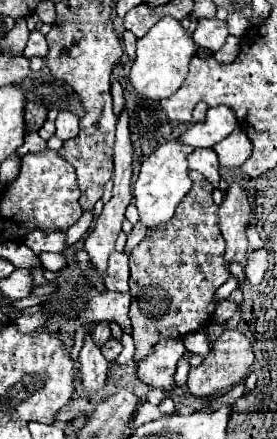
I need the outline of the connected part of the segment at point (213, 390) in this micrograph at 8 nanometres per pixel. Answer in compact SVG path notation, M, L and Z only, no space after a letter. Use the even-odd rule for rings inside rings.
M237 329L226 330L213 345L213 350L207 358L189 372L187 388L193 396L215 396L227 392L227 388L233 388L235 384L245 382L247 370L254 361L252 345L248 338Z

